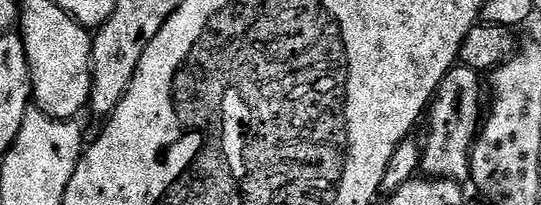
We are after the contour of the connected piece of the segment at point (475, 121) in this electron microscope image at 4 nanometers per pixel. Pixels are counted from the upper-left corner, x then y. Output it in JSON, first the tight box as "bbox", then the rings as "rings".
{"bbox":[422,65,486,181],"rings":[[[463,65],[448,70],[426,112],[428,136],[422,142],[422,171],[425,176],[453,181],[469,178],[468,156],[472,153],[472,143],[480,129],[485,99],[486,91],[482,86],[481,72]]]}

